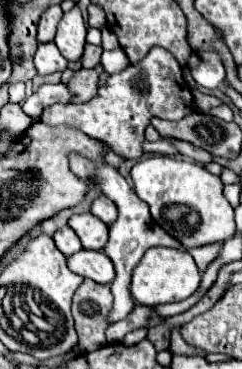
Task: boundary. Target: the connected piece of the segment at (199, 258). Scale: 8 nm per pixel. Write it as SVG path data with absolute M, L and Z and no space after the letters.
M210 243L210 245L200 247L200 249L194 249L190 253L196 259L196 265L200 267L200 271L204 271L206 269L206 263L210 263L210 259L214 259L214 255L218 255L220 249L222 249L220 243Z

